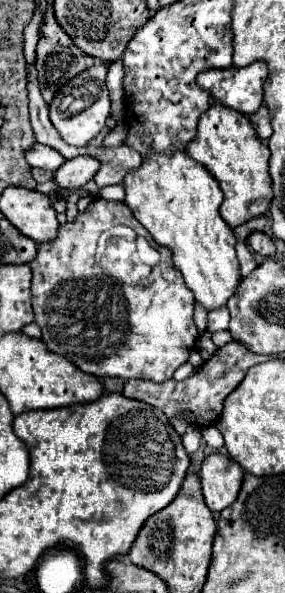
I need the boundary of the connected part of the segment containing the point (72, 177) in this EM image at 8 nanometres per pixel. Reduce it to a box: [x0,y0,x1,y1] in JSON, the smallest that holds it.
[53,156,97,190]

